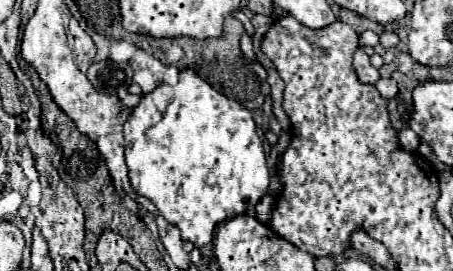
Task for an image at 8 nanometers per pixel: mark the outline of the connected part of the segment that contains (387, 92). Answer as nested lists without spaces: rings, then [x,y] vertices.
[[[390,77],[390,79],[380,79],[378,83],[376,83],[376,89],[380,91],[380,95],[382,97],[386,97],[386,99],[392,99],[392,97],[396,97],[396,93],[398,93],[398,87],[396,87],[396,81]]]

